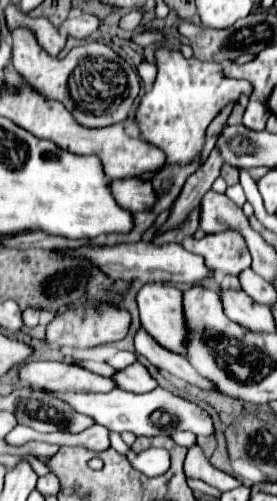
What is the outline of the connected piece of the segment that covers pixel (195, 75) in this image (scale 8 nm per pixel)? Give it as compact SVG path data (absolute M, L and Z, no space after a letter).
M159 49L155 85L149 93L143 95L137 111L137 125L141 137L167 153L167 165L185 165L199 155L203 147L203 135L209 123L229 103L239 103L241 95L249 97L249 93L253 93L253 85L241 79L225 77L221 63L185 59L177 51Z

